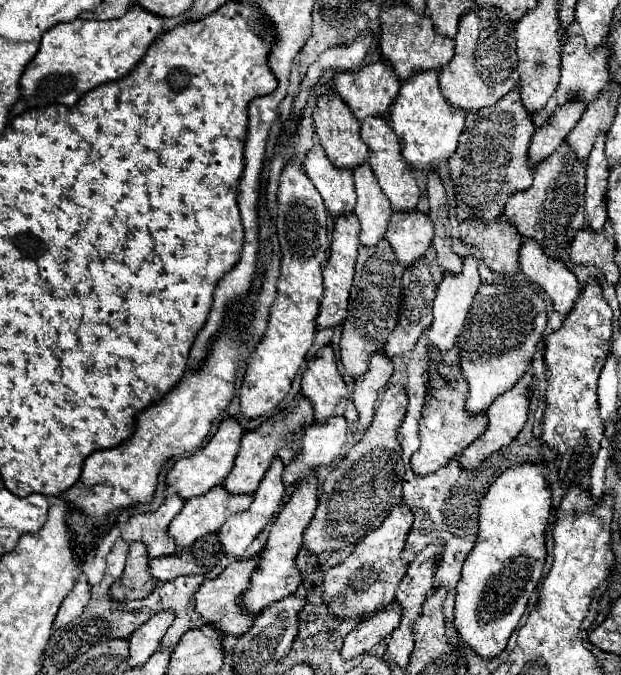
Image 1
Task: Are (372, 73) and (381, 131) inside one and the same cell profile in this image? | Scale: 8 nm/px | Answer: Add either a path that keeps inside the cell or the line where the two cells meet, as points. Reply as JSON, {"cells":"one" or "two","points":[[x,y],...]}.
{"cells":"two","points":[[360,121],[363,121],[365,120],[365,118],[370,117],[384,118],[385,120],[389,120]]}

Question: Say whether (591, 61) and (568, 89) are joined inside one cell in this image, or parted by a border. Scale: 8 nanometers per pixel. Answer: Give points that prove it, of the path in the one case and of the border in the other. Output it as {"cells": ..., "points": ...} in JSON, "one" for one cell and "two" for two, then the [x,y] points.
{"cells":"one","points":[[579,79]]}

